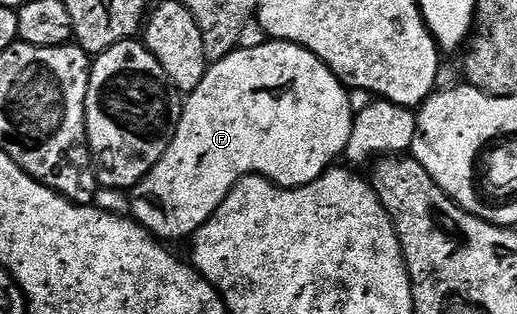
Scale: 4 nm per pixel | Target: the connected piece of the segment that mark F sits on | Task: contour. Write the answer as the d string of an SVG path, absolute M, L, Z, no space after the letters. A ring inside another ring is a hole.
M270 39L266 43L262 43L262 47L250 47L249 49L237 47L233 49L232 53L226 55L221 61L211 62L202 83L198 83L194 92L187 94L182 119L178 123L178 131L174 135L170 147L166 147L166 155L162 155L162 159L158 159L155 167L130 190L130 216L132 220L137 221L143 229L147 229L153 237L163 239L165 242L176 241L179 237L188 239L206 224L210 215L214 215L214 211L218 211L218 207L224 202L226 195L230 195L230 191L244 177L264 177L284 189L297 189L303 185L314 183L314 179L318 179L327 169L333 168L339 162L336 161L339 157L341 160L345 156L354 120L348 94L349 90L346 86L315 55L289 41Z

